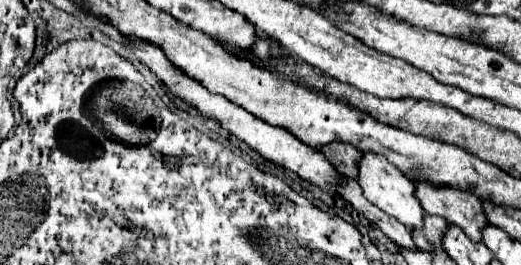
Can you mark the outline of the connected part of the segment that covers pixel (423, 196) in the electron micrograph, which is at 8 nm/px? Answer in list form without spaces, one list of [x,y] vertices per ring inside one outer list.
[[[417,183],[417,197],[427,215],[443,217],[447,223],[463,229],[475,243],[481,241],[483,229],[489,225],[481,199],[463,191],[437,191],[437,187],[425,187],[425,183]]]

